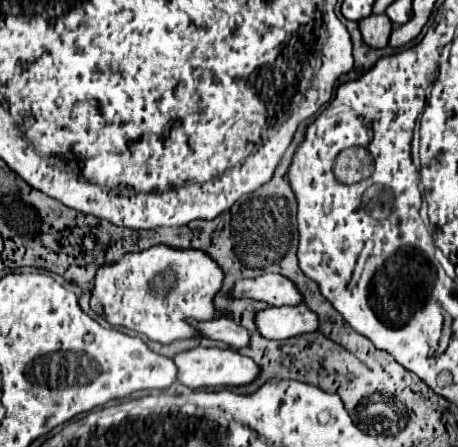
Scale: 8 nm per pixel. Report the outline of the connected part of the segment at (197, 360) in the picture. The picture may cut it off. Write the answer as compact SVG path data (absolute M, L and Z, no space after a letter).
M196 347L184 353L178 353L174 357L174 363L178 365L178 381L184 383L190 389L200 389L200 387L240 387L240 385L250 385L254 379L258 379L260 371L258 365L246 357L236 353L234 349L204 349L204 347Z

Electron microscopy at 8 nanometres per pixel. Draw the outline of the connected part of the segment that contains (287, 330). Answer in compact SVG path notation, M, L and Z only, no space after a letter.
M306 305L298 307L268 307L258 313L258 331L266 339L288 339L318 331L318 315Z

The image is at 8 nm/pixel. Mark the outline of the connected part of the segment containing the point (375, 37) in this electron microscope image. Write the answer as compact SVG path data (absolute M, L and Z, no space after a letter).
M370 15L360 21L360 31L362 31L362 39L366 41L366 45L380 49L388 45L392 23L386 15Z

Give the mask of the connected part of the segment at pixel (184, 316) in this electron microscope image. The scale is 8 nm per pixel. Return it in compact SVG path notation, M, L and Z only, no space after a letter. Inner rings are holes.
M152 245L138 253L126 253L120 261L102 265L94 277L90 309L114 327L126 327L144 333L152 341L172 343L178 339L202 337L188 321L210 321L230 317L230 311L218 311L214 299L222 287L224 271L200 249L174 249L170 245ZM196 293L190 311L190 295Z

